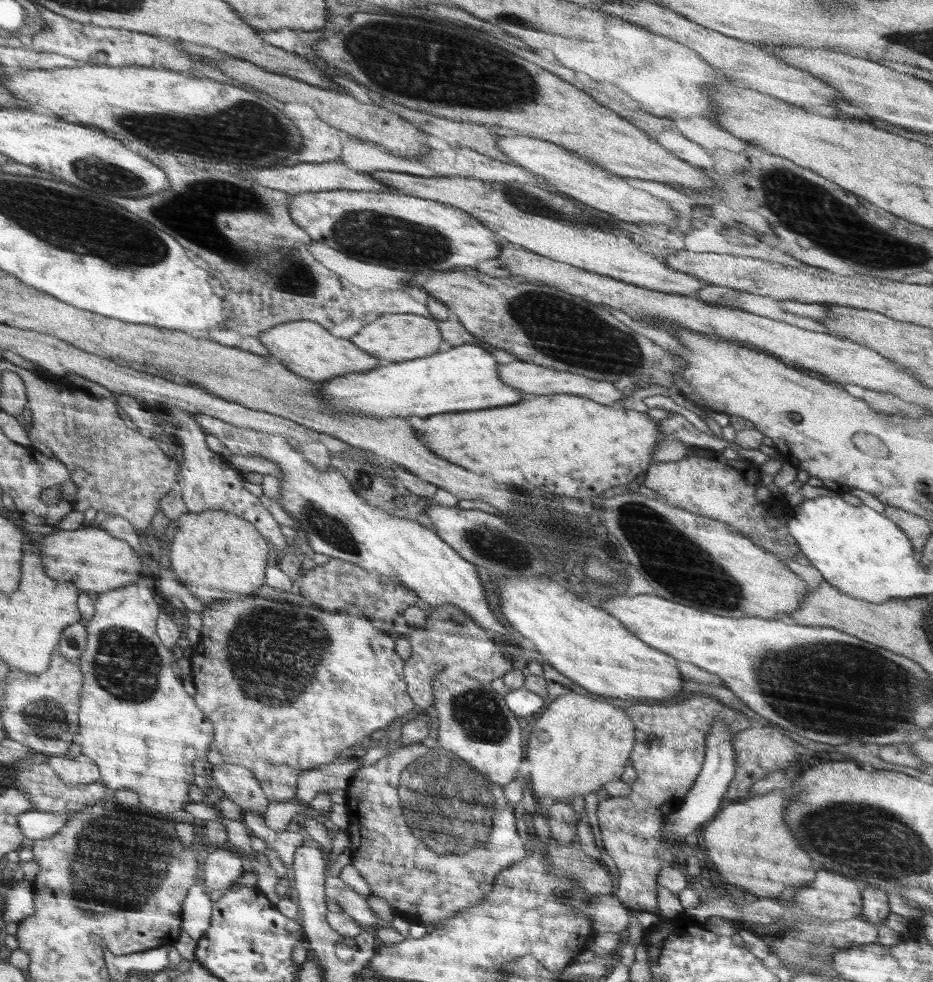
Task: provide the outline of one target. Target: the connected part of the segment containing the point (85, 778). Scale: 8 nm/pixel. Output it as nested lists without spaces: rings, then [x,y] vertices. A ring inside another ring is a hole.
[[[83,754],[49,755],[47,763],[70,785],[97,782],[101,778],[96,764]]]

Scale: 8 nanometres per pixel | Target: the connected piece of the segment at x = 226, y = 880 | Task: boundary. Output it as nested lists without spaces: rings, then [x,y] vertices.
[[[229,845],[213,848],[210,851],[204,864],[204,889],[206,891],[227,890],[244,875],[242,858],[237,853]]]

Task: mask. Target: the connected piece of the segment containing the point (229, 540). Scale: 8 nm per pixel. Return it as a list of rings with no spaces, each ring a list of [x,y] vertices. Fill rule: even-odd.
[[[210,509],[181,515],[176,528],[170,548],[172,572],[178,574],[182,587],[190,589],[205,606],[220,598],[247,598],[264,586],[270,546],[251,522],[226,513],[226,509]]]

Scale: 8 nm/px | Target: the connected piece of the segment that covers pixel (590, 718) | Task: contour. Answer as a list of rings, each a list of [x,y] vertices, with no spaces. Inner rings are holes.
[[[566,694],[545,706],[538,715],[539,718],[529,727],[527,737],[530,762],[528,784],[538,803],[550,796],[554,801],[571,804],[570,798],[574,796],[585,797],[589,793],[597,793],[605,784],[621,780],[620,774],[624,772],[628,756],[631,756],[636,743],[635,723],[626,710],[590,696]]]

